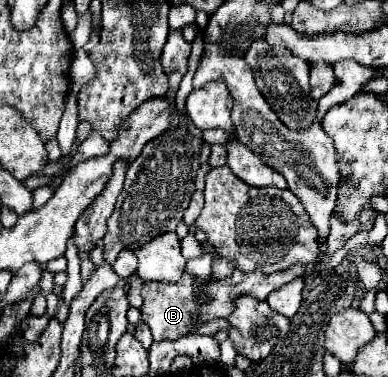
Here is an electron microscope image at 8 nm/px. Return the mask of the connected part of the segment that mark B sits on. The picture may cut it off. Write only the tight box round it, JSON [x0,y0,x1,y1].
[143,267,303,341]

